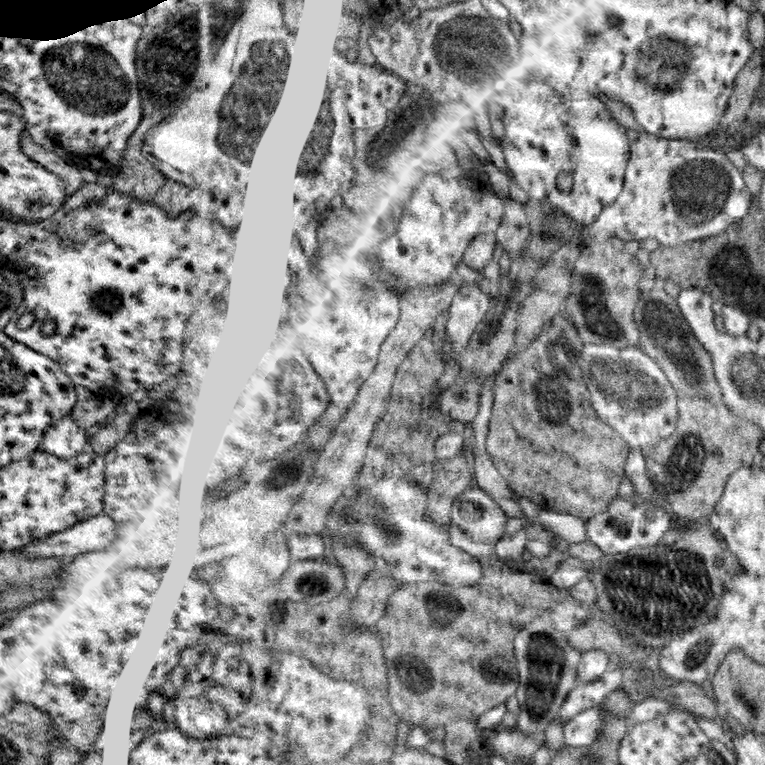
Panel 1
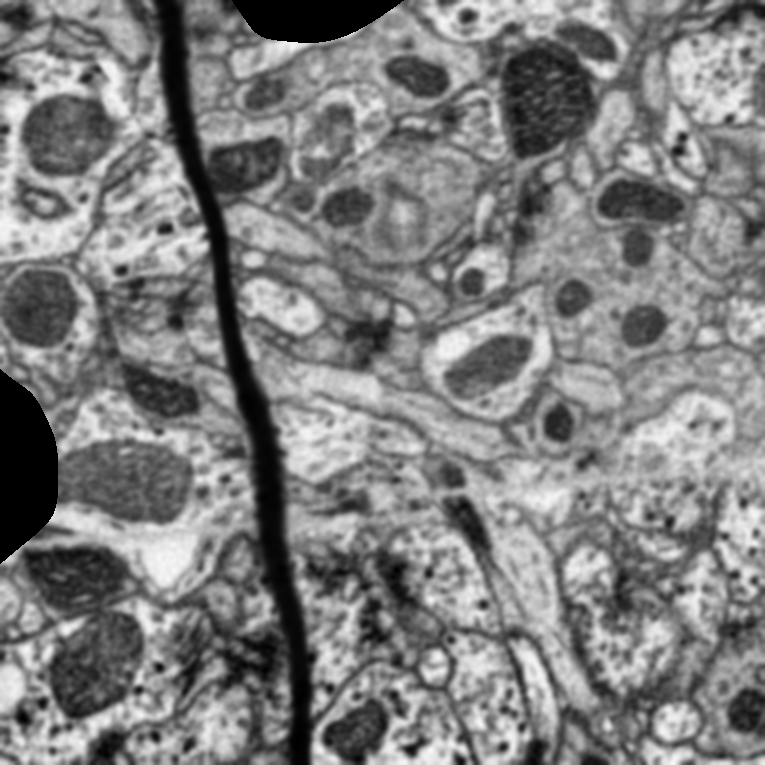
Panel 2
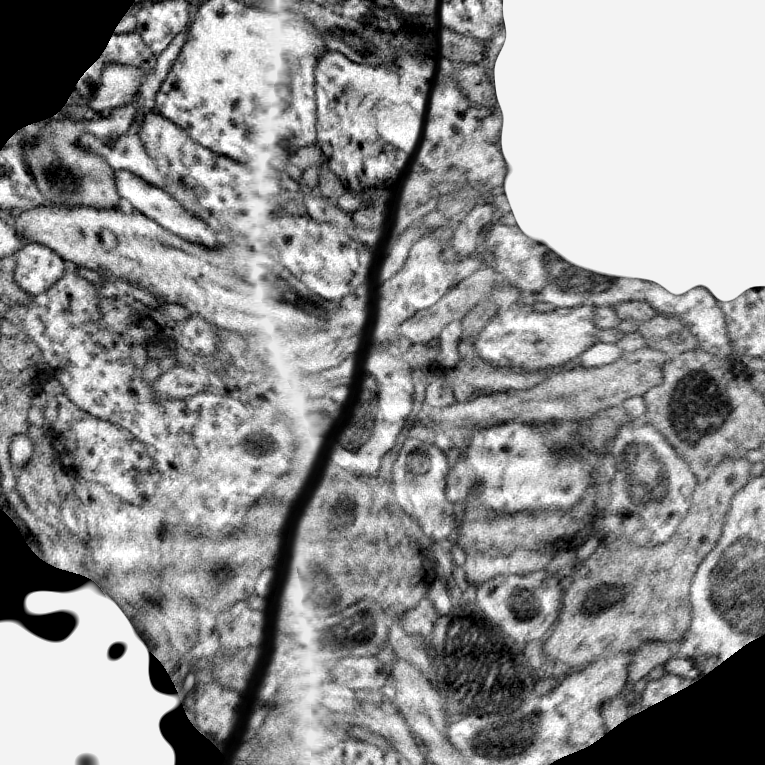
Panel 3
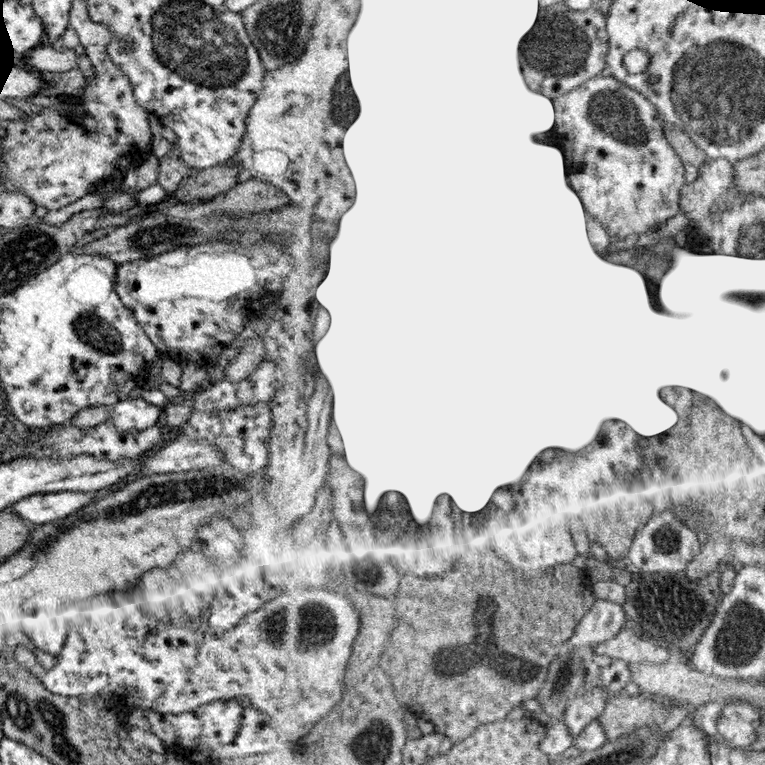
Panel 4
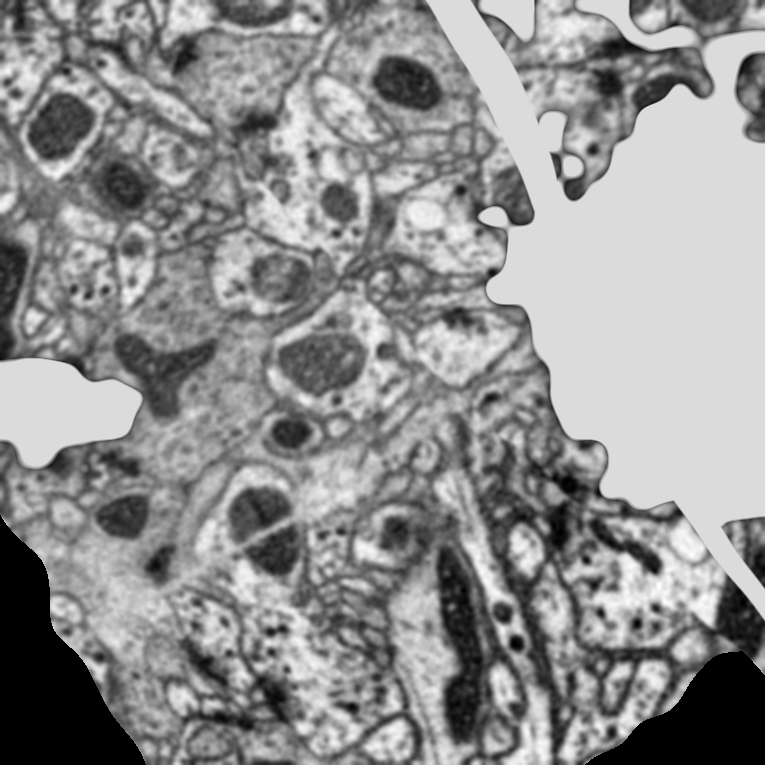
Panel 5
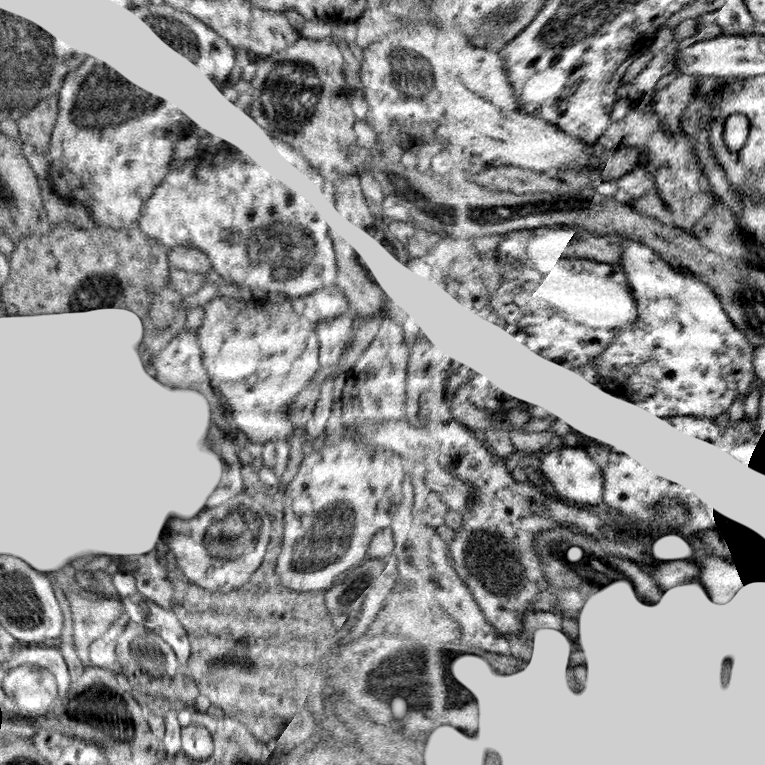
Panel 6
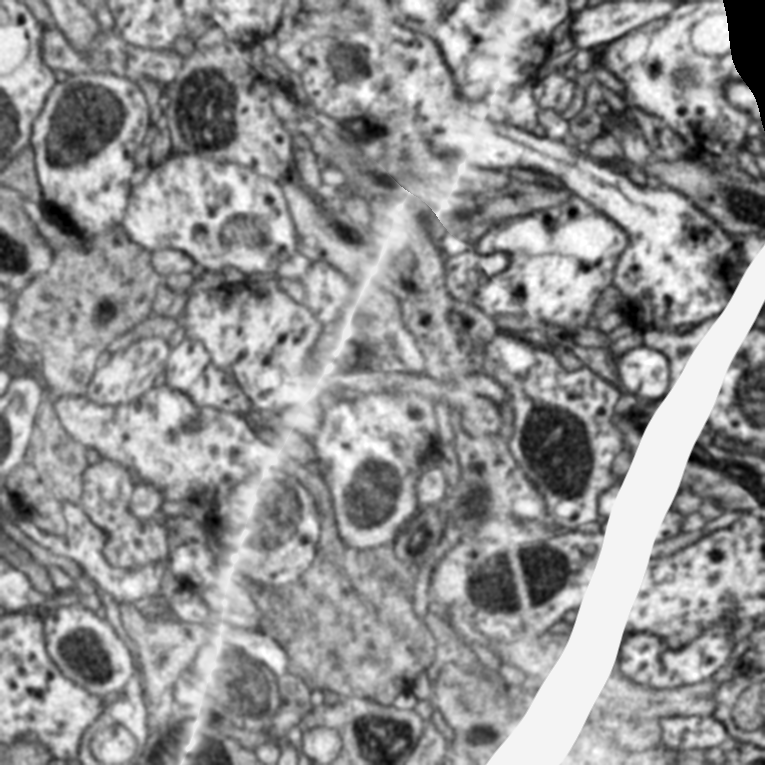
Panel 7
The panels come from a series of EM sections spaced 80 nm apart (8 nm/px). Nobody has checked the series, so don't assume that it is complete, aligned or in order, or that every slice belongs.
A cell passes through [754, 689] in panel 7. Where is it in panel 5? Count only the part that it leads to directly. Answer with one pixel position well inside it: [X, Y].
[272, 755]

